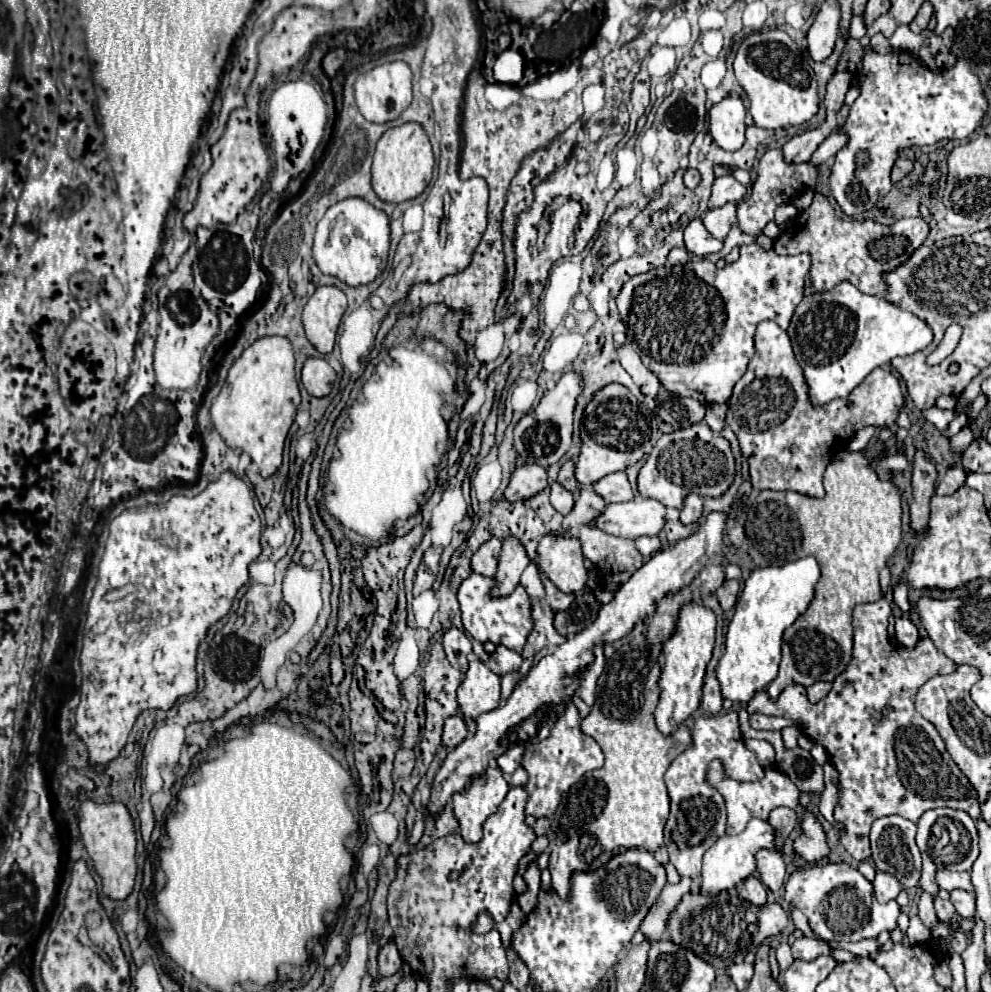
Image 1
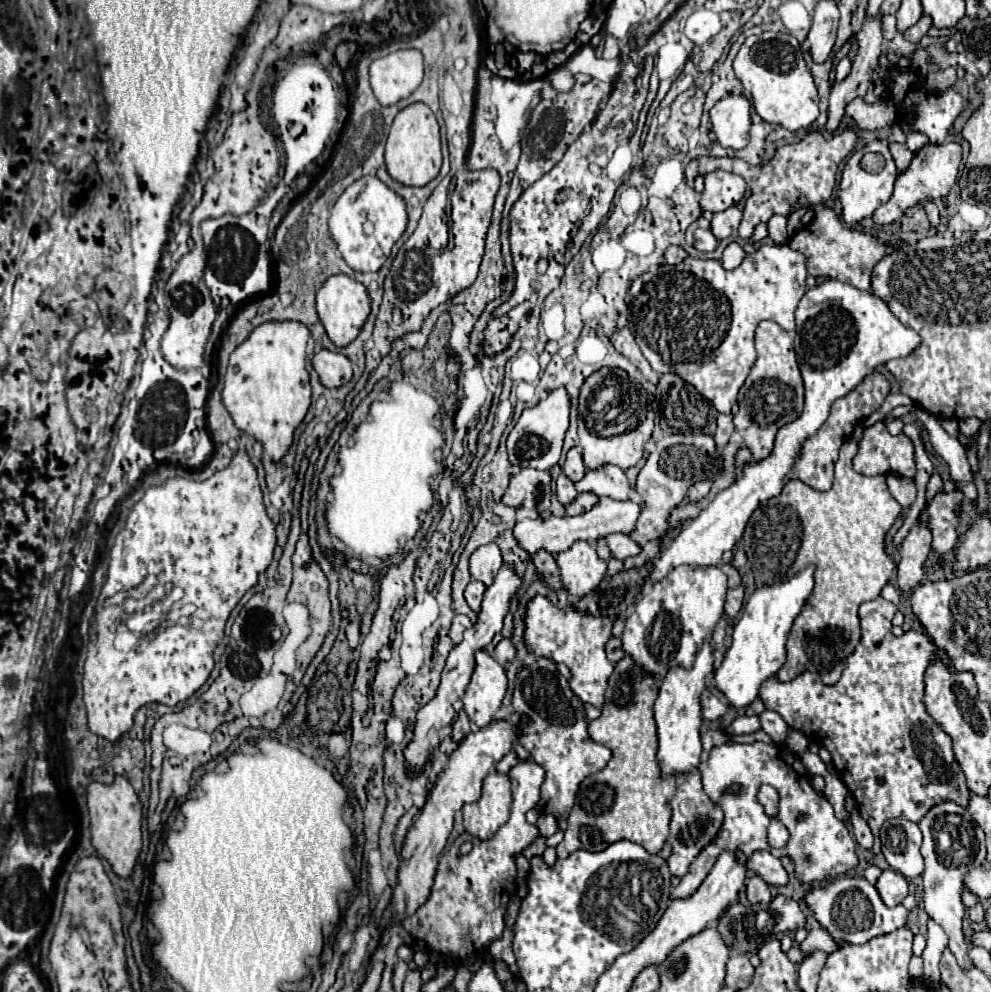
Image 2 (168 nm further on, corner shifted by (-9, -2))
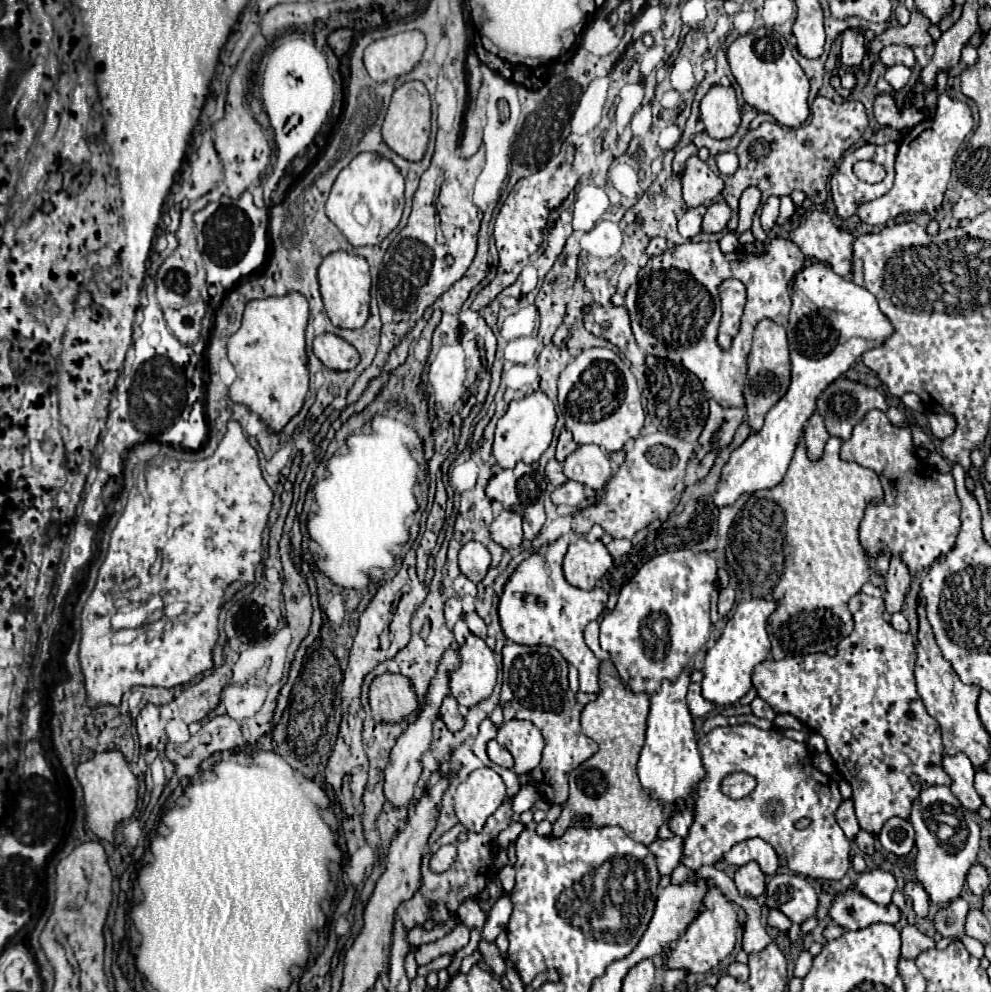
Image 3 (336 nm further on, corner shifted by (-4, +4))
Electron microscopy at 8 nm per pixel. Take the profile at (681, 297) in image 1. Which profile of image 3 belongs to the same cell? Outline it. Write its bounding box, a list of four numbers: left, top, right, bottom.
[625,238,805,408]

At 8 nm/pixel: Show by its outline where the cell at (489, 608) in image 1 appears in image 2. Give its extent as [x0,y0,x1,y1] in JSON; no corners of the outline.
[466,580,486,614]

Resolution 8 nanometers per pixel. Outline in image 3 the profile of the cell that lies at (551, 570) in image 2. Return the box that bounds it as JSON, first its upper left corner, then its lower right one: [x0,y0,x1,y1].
[487,464,545,540]

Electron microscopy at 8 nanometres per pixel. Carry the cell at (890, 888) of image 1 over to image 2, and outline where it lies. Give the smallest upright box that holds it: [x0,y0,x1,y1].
[876,870,908,906]

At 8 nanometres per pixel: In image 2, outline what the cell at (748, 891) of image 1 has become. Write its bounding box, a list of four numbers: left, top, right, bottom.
[746,876,772,904]

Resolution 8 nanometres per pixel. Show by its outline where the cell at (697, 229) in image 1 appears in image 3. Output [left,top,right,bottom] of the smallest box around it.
[679,206,705,240]

